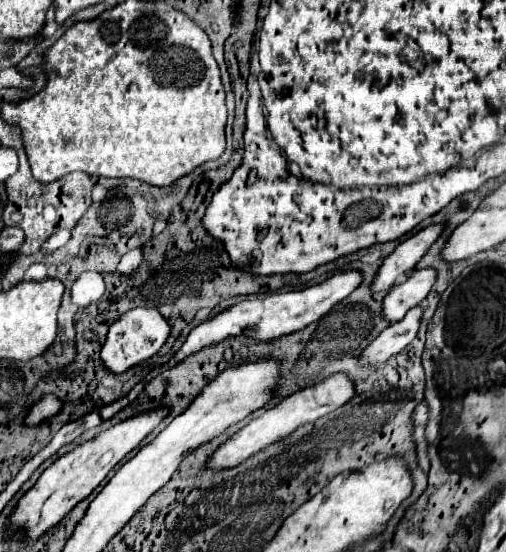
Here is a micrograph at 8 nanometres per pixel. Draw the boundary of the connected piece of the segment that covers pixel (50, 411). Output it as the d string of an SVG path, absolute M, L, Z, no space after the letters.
M45 395L39 403L35 403L35 405L31 407L31 411L29 411L27 419L25 419L25 425L35 427L35 425L39 425L43 419L49 419L49 417L53 417L55 413L59 413L59 409L61 409L61 401L59 401L55 395Z

